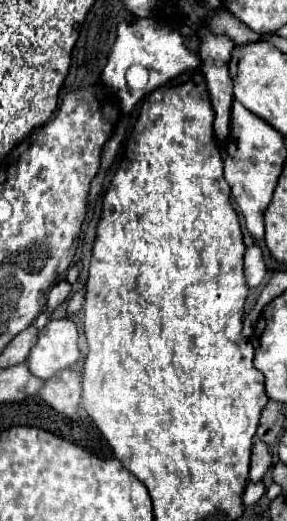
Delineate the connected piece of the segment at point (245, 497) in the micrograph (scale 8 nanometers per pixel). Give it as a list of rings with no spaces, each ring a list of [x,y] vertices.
[[[262,481],[260,483],[248,483],[242,495],[242,503],[244,505],[256,505],[265,492],[266,488]]]

